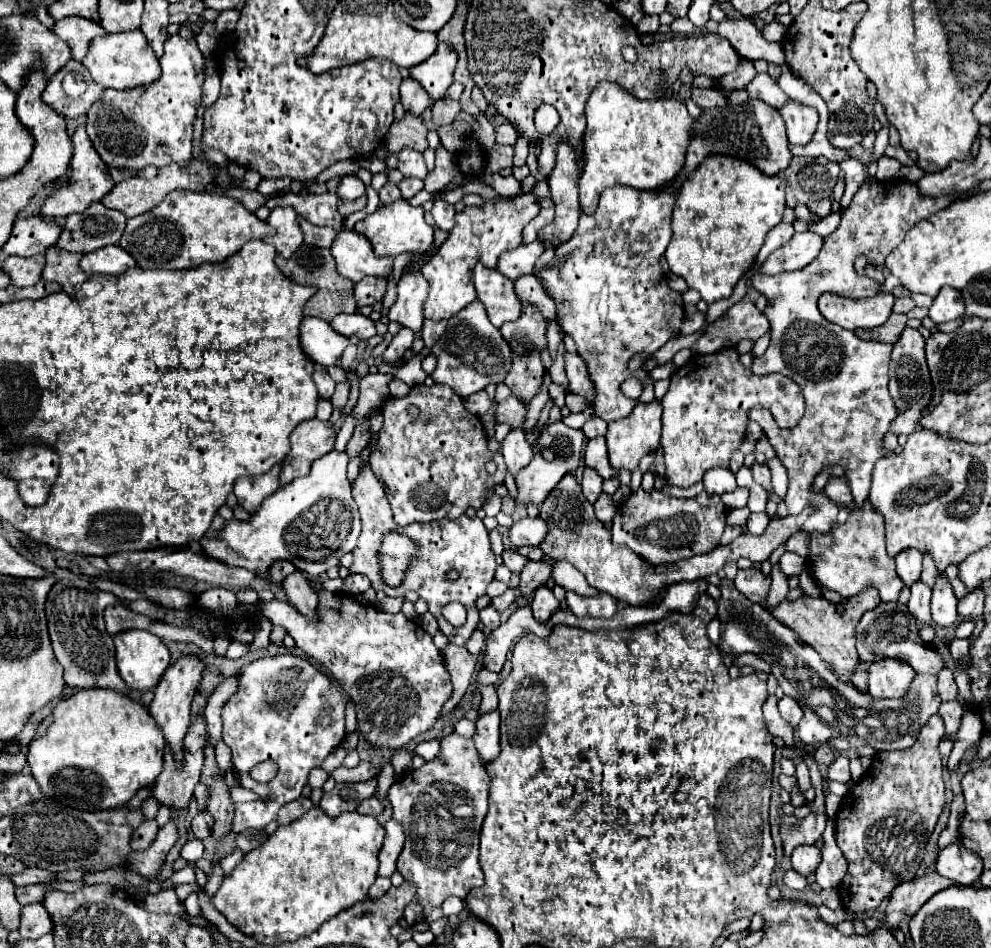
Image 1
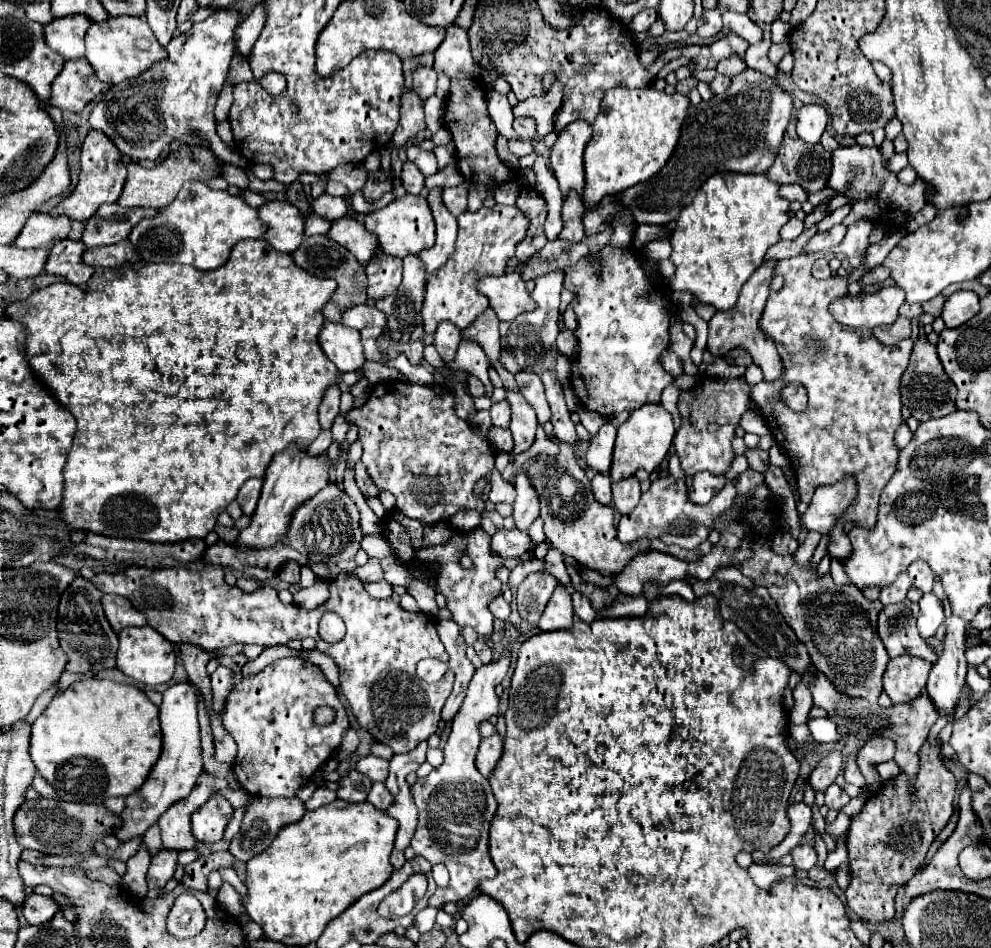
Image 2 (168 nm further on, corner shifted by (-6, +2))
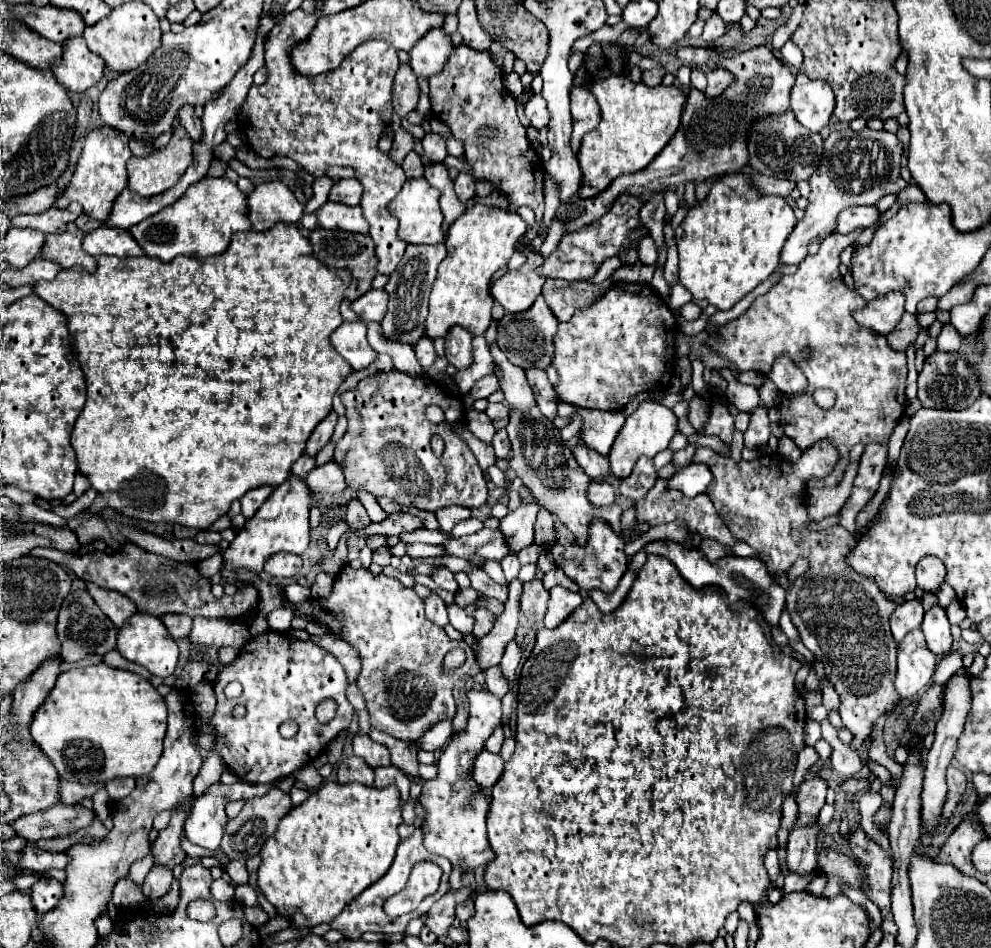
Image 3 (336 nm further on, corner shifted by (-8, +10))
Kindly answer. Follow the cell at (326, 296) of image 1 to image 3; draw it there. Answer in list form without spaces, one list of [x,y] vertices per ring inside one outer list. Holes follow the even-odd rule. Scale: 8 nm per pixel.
[[[316,228],[308,234],[308,240],[312,244],[314,258],[326,264],[328,268],[344,268],[352,274],[352,282],[344,292],[344,300],[356,300],[362,294],[370,290],[370,284],[376,276],[376,256],[374,256],[374,242],[370,240],[368,234],[352,234],[352,232],[342,232],[342,230],[324,230]]]

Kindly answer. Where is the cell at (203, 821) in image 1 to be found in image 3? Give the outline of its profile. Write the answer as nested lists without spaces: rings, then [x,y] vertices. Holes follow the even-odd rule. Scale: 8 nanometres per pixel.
[[[238,780],[238,782],[232,784],[232,786],[226,786],[226,784],[222,784],[222,782],[216,782],[216,784],[212,784],[212,786],[208,786],[208,790],[194,800],[192,812],[190,812],[190,816],[186,818],[186,824],[184,824],[184,834],[186,834],[186,838],[192,840],[192,842],[198,844],[198,846],[204,846],[204,848],[208,848],[208,850],[216,850],[216,848],[220,846],[220,840],[222,840],[224,832],[226,832],[226,822],[228,822],[226,812],[224,812],[226,802],[230,802],[230,800],[248,800],[248,798],[252,798],[254,794],[256,794],[256,796],[262,796],[262,794],[266,794],[272,786],[274,786],[274,784],[256,786],[256,784],[246,784],[246,782],[242,782],[242,780]]]

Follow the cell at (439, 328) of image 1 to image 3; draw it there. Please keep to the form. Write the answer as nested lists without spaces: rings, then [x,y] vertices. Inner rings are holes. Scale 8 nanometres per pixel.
[[[452,326],[450,332],[444,336],[446,358],[458,370],[464,370],[472,364],[472,334],[462,326]]]

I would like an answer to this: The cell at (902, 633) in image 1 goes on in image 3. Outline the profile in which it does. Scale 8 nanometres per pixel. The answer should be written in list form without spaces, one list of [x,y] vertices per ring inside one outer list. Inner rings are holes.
[[[912,598],[912,600],[898,604],[890,616],[890,628],[892,628],[894,640],[900,642],[908,632],[920,628],[922,616],[924,616],[924,608],[922,608],[922,602],[918,598]]]

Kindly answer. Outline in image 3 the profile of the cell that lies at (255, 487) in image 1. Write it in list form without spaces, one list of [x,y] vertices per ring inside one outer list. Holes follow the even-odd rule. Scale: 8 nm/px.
[[[262,486],[262,488],[254,488],[250,492],[246,492],[242,498],[240,498],[240,504],[242,504],[242,514],[246,518],[252,518],[256,514],[256,510],[264,504],[264,500],[270,496],[272,488],[270,486]]]

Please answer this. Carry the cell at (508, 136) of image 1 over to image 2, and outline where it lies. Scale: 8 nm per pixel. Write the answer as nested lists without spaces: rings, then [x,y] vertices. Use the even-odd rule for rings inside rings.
[[[516,118],[514,120],[514,130],[518,134],[518,138],[526,140],[526,138],[534,138],[536,132],[536,122],[532,118]]]

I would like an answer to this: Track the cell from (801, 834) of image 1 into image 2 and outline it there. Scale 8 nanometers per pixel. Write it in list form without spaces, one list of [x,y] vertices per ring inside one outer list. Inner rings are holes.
[[[832,784],[828,790],[826,790],[826,804],[828,808],[832,810],[840,810],[844,804],[850,802],[850,796],[838,786],[838,784]]]

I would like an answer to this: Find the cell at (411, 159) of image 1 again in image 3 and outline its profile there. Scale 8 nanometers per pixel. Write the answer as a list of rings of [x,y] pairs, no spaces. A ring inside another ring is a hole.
[[[430,132],[422,138],[422,150],[424,150],[424,156],[428,156],[432,162],[442,162],[448,154],[444,138],[434,132]]]

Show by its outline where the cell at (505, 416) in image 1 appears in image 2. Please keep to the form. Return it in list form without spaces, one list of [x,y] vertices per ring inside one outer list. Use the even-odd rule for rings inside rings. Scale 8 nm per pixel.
[[[506,400],[492,404],[490,408],[490,416],[492,416],[492,424],[498,428],[508,428],[510,424],[510,404]]]

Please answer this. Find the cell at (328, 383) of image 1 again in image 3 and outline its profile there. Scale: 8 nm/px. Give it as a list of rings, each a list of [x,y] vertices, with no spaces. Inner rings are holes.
[[[332,410],[312,432],[308,444],[306,444],[306,454],[314,456],[330,438],[332,438],[332,432],[334,432],[334,426],[336,426],[336,420],[338,420],[338,414],[336,410]]]

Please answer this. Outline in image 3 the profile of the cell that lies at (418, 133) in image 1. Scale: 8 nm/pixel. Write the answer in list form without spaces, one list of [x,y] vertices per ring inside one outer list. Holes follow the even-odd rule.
[[[400,64],[396,78],[394,78],[394,90],[392,90],[392,104],[394,104],[394,112],[400,118],[406,118],[410,112],[416,110],[418,104],[418,96],[420,96],[420,88],[418,88],[418,80],[412,72],[412,68],[408,64]]]

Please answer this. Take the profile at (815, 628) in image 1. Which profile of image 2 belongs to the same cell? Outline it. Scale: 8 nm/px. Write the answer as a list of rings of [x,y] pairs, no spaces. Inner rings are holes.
[[[760,484],[750,492],[744,504],[734,504],[728,512],[724,512],[724,516],[720,516],[720,520],[716,520],[714,528],[720,532],[720,542],[714,544],[708,554],[694,562],[686,562],[658,550],[638,554],[624,568],[624,574],[620,574],[624,582],[616,580],[616,586],[624,594],[642,594],[644,582],[666,586],[670,580],[684,580],[686,574],[708,580],[718,568],[730,566],[732,554],[742,546],[744,540],[750,540],[752,556],[740,564],[740,570],[758,586],[768,588],[786,624],[808,648],[812,664],[832,682],[836,692],[876,704],[882,694],[882,674],[890,660],[876,632],[876,616],[880,614],[882,604],[866,600],[862,590],[852,584],[836,586],[832,576],[818,576],[812,566],[798,566],[792,554],[774,554],[770,536],[774,532],[776,520],[780,520],[778,502],[772,490],[766,484]]]

